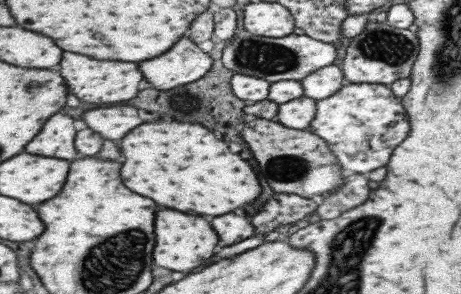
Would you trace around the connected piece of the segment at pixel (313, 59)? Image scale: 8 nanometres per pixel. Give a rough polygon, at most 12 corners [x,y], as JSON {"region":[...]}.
{"region":[[238,28],[223,61],[271,83],[304,80],[332,66],[332,44],[292,33]]}

